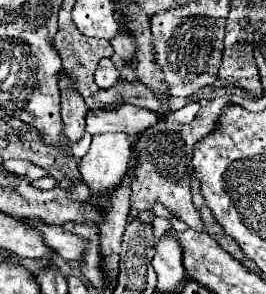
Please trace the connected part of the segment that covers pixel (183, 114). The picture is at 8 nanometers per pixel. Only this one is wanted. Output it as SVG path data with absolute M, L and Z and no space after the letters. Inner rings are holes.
M188 103L186 107L182 107L182 109L178 109L178 111L174 111L174 113L168 113L164 119L168 121L168 123L178 123L178 125L188 125L192 119L194 119L194 115L198 113L198 109L200 109L200 105L198 103Z

